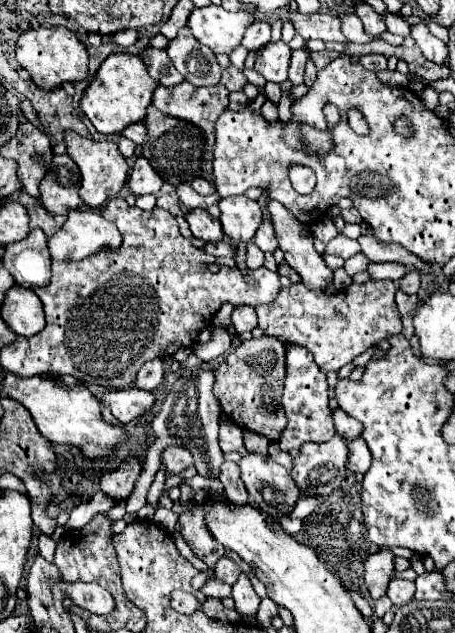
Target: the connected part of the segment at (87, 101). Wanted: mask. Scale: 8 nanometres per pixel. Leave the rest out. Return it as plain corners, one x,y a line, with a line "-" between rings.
111,53
99,67
95,79
87,85
81,97
81,111
93,123
93,127
103,135
117,135
127,125
143,121
151,95
157,87
147,73
147,67
139,55
129,53

